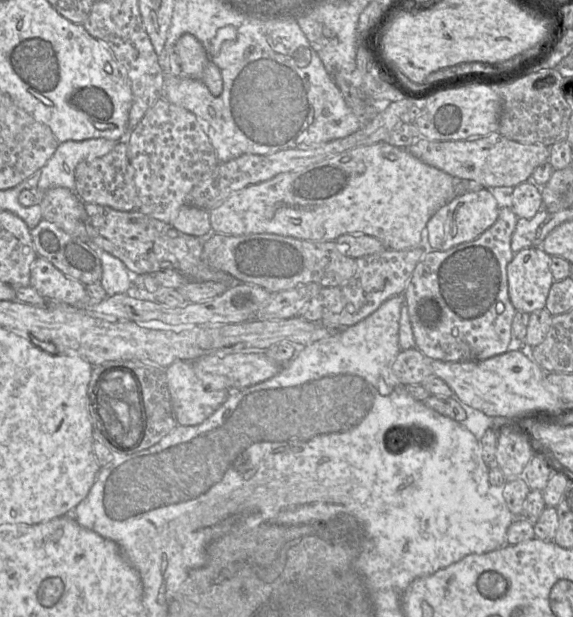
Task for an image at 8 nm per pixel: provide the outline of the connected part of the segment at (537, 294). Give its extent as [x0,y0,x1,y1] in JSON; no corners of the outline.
[507,247,554,313]

